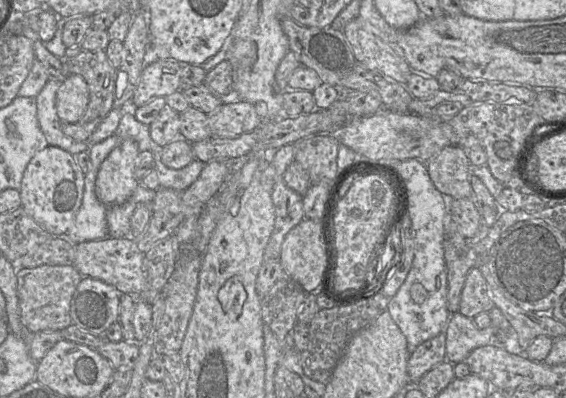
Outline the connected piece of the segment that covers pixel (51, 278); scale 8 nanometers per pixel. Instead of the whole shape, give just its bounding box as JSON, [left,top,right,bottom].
[16,264,83,332]

